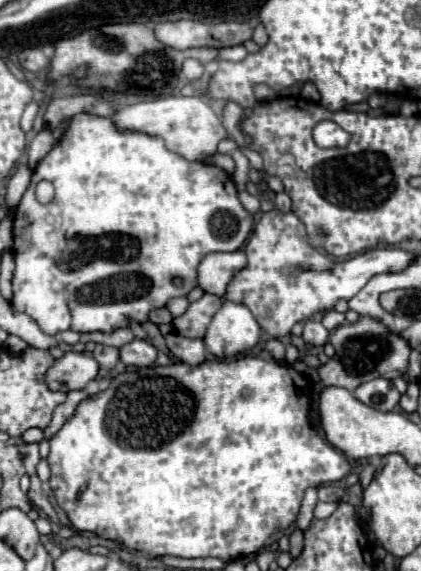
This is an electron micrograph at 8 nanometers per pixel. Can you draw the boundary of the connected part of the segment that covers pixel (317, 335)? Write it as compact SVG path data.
M309 319L309 321L305 323L305 329L303 329L303 339L305 339L305 343L319 347L319 345L325 345L325 343L327 343L327 337L329 337L329 331L323 327L321 321Z

